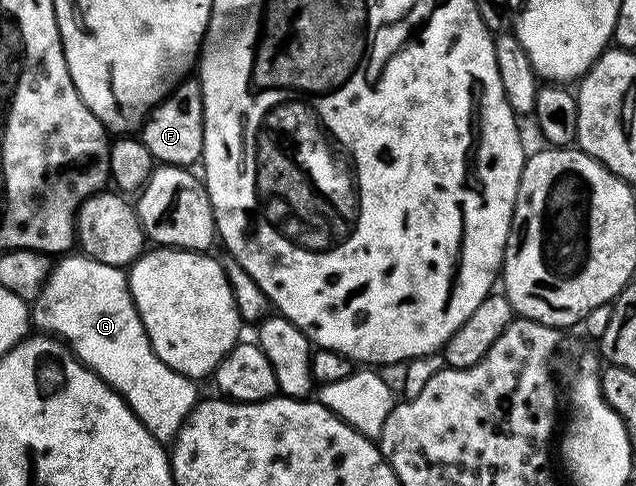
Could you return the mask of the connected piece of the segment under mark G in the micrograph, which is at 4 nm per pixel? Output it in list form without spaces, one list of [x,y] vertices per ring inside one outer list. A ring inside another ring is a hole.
[[[65,255],[52,266],[45,286],[31,309],[31,321],[42,334],[52,335],[66,342],[77,360],[99,375],[135,411],[135,415],[162,443],[172,442],[189,412],[199,400],[194,378],[184,377],[179,371],[167,367],[151,347],[151,339],[143,327],[143,319],[133,302],[129,290],[129,278],[124,268],[107,263],[99,263],[84,255]]]

